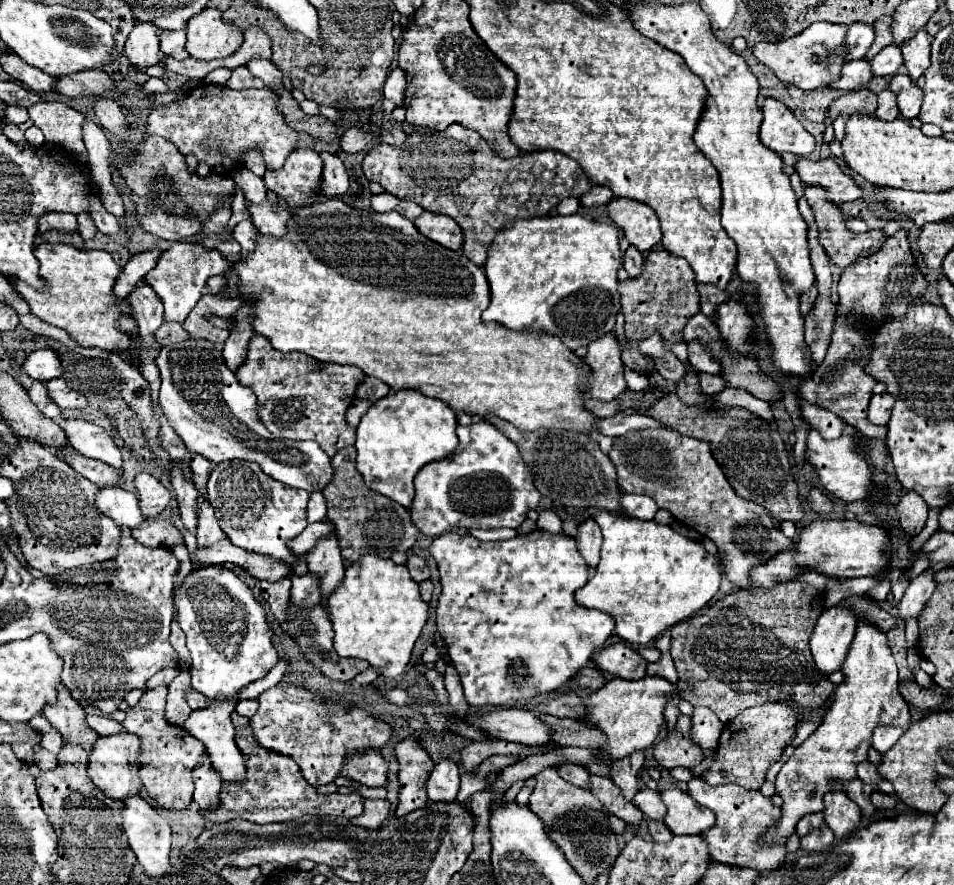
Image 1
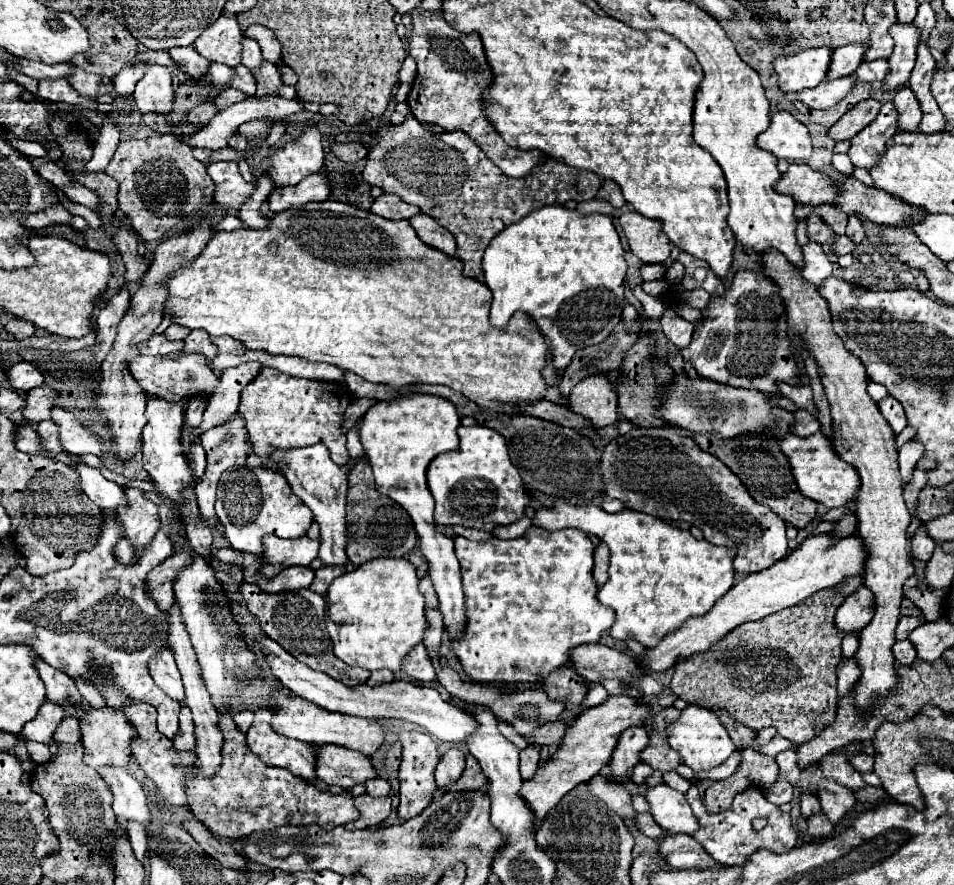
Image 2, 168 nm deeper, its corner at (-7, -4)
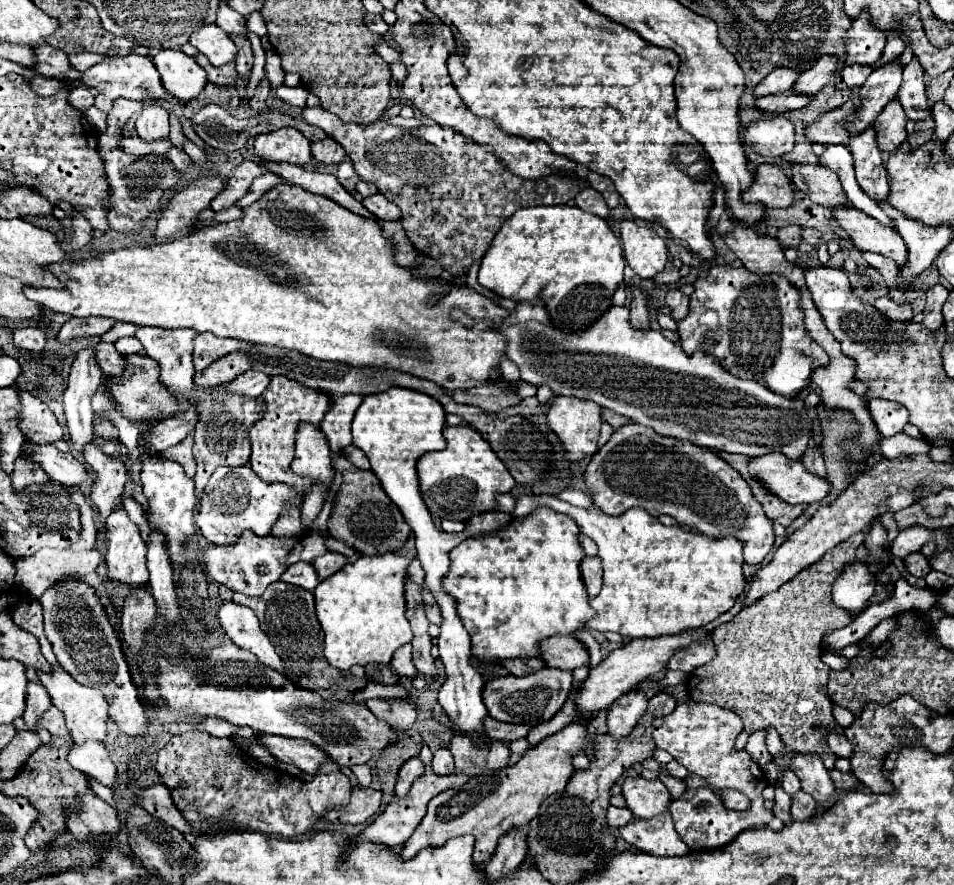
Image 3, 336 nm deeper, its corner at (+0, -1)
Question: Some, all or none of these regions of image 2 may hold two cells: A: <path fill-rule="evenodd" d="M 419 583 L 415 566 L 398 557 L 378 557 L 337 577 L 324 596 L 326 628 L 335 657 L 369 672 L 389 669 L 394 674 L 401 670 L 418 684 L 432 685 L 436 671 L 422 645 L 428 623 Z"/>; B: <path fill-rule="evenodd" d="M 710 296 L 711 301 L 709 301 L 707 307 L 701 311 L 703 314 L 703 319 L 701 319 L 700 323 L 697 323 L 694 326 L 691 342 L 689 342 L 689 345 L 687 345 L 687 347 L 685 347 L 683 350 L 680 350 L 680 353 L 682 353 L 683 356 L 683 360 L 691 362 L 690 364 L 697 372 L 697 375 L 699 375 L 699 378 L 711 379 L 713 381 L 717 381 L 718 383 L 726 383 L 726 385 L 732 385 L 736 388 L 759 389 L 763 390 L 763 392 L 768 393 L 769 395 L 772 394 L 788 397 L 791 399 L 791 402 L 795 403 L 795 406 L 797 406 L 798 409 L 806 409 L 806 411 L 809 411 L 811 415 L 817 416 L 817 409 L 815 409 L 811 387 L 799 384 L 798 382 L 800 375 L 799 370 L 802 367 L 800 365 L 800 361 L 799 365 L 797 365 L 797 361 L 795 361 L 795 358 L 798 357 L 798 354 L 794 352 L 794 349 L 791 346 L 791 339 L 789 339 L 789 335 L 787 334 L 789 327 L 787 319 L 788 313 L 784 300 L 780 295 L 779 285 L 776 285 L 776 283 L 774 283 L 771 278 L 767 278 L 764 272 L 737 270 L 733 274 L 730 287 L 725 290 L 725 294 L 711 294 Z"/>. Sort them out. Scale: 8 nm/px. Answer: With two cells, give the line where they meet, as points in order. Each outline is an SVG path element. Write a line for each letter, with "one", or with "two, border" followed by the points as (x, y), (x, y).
A: two, border (421, 643), (403, 659), (400, 669)
B: two, border (798, 383), (793, 385), (781, 382), (777, 386), (782, 395)

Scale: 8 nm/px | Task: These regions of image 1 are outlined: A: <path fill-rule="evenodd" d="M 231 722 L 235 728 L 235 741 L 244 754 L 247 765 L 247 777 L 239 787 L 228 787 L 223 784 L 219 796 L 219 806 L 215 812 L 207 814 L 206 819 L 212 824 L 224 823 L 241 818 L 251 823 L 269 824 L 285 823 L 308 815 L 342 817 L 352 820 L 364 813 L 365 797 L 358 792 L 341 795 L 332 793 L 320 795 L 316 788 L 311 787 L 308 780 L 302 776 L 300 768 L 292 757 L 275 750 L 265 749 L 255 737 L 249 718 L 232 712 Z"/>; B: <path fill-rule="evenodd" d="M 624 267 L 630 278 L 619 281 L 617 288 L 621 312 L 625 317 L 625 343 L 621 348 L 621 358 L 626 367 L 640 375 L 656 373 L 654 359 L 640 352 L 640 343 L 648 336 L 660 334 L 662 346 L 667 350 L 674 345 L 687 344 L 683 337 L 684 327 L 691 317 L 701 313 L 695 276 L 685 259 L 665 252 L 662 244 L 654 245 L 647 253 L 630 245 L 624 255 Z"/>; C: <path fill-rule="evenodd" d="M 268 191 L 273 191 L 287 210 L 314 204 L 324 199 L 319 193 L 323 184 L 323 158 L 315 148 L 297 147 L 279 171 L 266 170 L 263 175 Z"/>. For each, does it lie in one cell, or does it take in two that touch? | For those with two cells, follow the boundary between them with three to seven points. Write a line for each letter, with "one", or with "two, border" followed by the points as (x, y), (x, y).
A: one
B: two, border (646, 253), (641, 271), (636, 276), (630, 277)
C: one

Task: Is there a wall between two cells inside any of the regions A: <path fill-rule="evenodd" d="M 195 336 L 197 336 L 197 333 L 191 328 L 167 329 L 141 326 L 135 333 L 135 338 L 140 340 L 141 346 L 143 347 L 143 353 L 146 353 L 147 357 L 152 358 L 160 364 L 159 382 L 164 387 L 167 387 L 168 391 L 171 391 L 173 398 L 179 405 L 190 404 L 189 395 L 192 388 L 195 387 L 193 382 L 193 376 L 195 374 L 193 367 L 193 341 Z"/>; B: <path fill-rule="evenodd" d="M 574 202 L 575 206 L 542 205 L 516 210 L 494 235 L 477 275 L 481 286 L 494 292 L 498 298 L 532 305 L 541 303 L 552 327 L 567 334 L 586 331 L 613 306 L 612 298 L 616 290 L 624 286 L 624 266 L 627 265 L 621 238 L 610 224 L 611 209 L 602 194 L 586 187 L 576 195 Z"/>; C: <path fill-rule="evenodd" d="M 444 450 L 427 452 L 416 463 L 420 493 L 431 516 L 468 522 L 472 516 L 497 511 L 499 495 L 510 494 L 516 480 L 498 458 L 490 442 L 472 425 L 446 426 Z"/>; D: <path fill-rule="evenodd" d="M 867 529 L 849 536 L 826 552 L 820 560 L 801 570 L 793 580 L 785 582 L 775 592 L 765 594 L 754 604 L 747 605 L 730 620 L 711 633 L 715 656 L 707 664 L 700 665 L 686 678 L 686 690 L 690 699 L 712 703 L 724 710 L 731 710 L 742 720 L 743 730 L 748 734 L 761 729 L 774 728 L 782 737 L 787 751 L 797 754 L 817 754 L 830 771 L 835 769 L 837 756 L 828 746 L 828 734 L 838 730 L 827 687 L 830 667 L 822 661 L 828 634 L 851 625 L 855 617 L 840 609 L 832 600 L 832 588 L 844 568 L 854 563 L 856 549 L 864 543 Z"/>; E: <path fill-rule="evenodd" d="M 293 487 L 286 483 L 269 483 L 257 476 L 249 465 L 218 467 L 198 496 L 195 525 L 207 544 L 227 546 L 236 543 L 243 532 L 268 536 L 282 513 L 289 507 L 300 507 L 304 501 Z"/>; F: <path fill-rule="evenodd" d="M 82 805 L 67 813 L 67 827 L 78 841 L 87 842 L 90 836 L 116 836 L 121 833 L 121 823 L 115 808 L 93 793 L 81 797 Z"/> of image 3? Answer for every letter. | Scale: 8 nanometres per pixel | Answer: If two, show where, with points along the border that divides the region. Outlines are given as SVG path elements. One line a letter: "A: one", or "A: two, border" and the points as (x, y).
A: one
B: two, border (575, 206), (592, 213), (609, 220)
C: one
D: one
E: one
F: one

